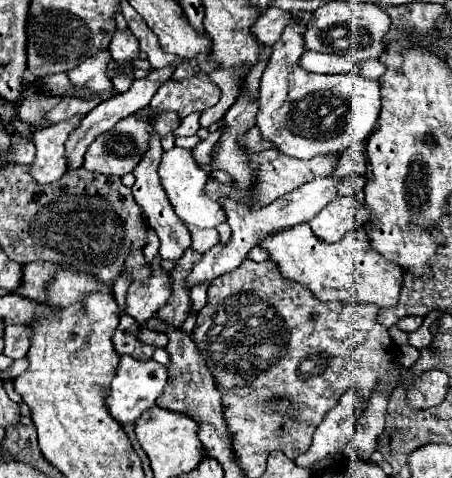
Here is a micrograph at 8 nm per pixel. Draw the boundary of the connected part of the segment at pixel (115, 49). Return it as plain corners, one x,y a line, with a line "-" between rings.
118,30
114,32
112,40
110,40
110,54
114,60
118,60
122,64
120,70
130,68
132,58
136,58
140,52
138,48
138,40
134,40
134,36
130,36
130,30

